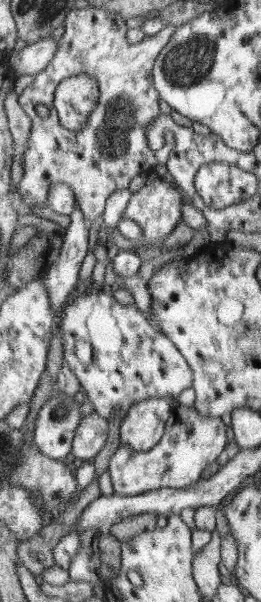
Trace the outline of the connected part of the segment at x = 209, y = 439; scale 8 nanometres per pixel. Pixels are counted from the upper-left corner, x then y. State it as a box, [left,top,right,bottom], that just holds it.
[110,400,225,496]

